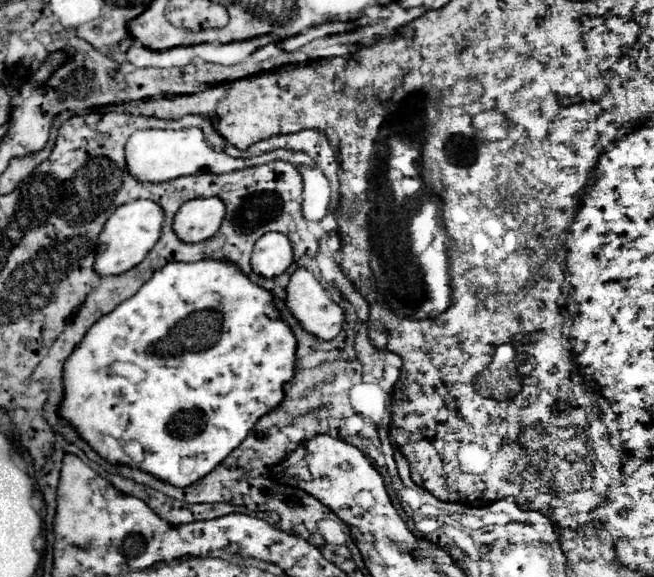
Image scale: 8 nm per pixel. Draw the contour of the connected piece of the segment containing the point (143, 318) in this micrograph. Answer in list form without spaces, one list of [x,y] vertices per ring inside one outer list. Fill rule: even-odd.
[[[214,259],[198,261],[198,263],[168,263],[162,269],[154,271],[152,279],[146,281],[136,295],[122,301],[114,311],[98,319],[86,331],[82,341],[74,347],[62,369],[64,393],[58,405],[58,415],[60,419],[68,421],[76,429],[76,433],[108,463],[128,465],[132,469],[146,471],[148,475],[154,475],[160,481],[184,489],[196,483],[198,479],[202,479],[204,475],[208,475],[232,449],[236,449],[246,439],[246,435],[262,415],[266,415],[268,411],[280,405],[284,397],[282,385],[294,377],[294,353],[296,353],[294,333],[278,317],[278,309],[272,303],[272,295],[266,289],[254,285],[250,279],[246,279],[236,265],[214,261]],[[122,441],[136,441],[141,445],[141,455],[133,455],[133,459],[136,456],[142,457],[138,460],[139,463],[133,462],[136,460],[126,455]]]

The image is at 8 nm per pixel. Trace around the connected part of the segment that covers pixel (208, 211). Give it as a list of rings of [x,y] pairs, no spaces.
[[[218,197],[192,199],[184,203],[172,223],[174,233],[184,243],[200,243],[210,239],[224,219],[224,203]]]

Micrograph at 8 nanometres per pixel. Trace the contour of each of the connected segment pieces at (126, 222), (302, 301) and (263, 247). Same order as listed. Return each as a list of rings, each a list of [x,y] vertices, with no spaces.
[[[146,199],[132,201],[132,203],[126,203],[126,205],[120,205],[118,209],[114,209],[114,213],[108,217],[108,221],[104,223],[104,227],[98,235],[94,271],[100,277],[108,277],[108,275],[120,275],[120,273],[136,267],[138,263],[142,263],[146,253],[160,239],[162,219],[164,219],[162,209],[154,201],[146,201]]]
[[[298,269],[286,287],[286,307],[292,313],[292,317],[304,327],[306,333],[314,335],[318,341],[330,341],[334,339],[344,323],[344,311],[328,297],[328,293],[322,289],[320,281],[308,271],[308,269]]]
[[[270,233],[258,239],[252,253],[252,271],[266,279],[282,275],[292,263],[290,241],[282,233]]]

